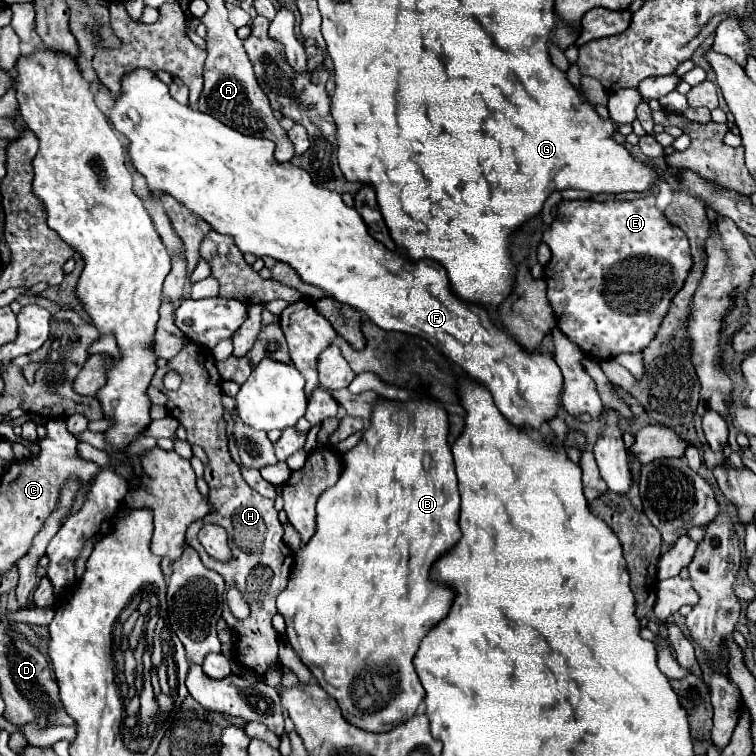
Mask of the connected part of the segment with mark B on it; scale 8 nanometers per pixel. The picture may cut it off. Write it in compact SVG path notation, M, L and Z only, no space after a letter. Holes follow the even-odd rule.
M380 400L374 404L374 414L372 414L372 426L364 430L362 440L344 454L344 468L340 474L340 480L322 492L318 498L318 528L316 534L304 544L294 558L288 586L278 594L276 598L276 608L286 620L286 638L300 656L300 660L310 668L318 684L332 696L336 698L342 716L356 728L366 730L366 732L388 732L400 722L406 722L412 718L416 712L418 704L424 698L424 688L418 680L418 674L414 670L412 658L418 650L420 640L434 628L434 624L440 620L440 616L446 616L452 604L452 590L444 586L436 586L428 580L428 570L432 562L442 556L446 550L450 550L458 538L460 538L460 528L458 528L458 512L460 512L460 494L458 494L458 480L454 474L454 460L450 454L450 446L446 442L448 436L448 418L446 410L436 404L436 402L390 402L390 400ZM388 678L394 678L392 684L388 684Z

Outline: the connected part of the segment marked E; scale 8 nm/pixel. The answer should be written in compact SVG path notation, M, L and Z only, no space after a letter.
M652 196L624 202L562 202L558 218L544 232L544 242L552 250L552 260L544 268L544 280L558 328L596 360L608 360L622 352L640 352L656 334L672 296L682 288L692 266L688 238L680 228L668 224Z

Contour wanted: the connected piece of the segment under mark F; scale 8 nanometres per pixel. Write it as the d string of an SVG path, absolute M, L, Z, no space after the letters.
M136 68L126 72L120 84L122 92L116 96L108 118L114 130L128 140L130 162L136 172L146 178L152 196L170 194L198 220L210 224L212 230L232 236L244 254L250 252L258 258L270 256L290 264L306 284L318 286L338 302L364 312L378 324L378 328L406 332L428 340L432 346L440 348L444 356L460 364L470 378L486 384L498 410L510 424L540 430L542 422L556 416L564 378L554 358L540 352L528 354L492 322L484 308L456 298L450 290L446 270L438 262L418 260L412 264L402 254L394 256L368 234L364 220L354 208L348 208L342 202L340 194L316 186L308 172L292 162L276 162L272 140L244 136L200 110L178 104L168 94L168 86L162 84L154 72Z

